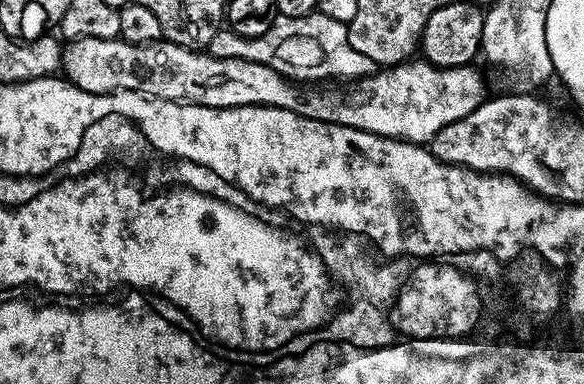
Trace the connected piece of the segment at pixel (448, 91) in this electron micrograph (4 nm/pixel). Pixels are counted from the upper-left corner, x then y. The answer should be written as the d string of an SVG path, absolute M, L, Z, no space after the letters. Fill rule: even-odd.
M85 37L70 41L61 55L62 73L66 79L83 91L92 94L111 94L129 91L147 98L160 98L162 102L182 102L188 106L210 106L211 108L235 108L236 106L278 106L295 112L304 118L320 122L335 122L339 126L350 126L378 134L384 138L398 138L400 142L418 144L432 143L435 135L447 124L463 120L481 103L486 101L485 82L472 65L443 68L424 60L410 60L396 66L378 69L367 78L358 78L350 90L313 90L304 94L296 90L294 83L270 66L243 60L242 58L215 58L208 52L188 50L174 42L151 42L147 46L132 46L120 38L99 40Z

